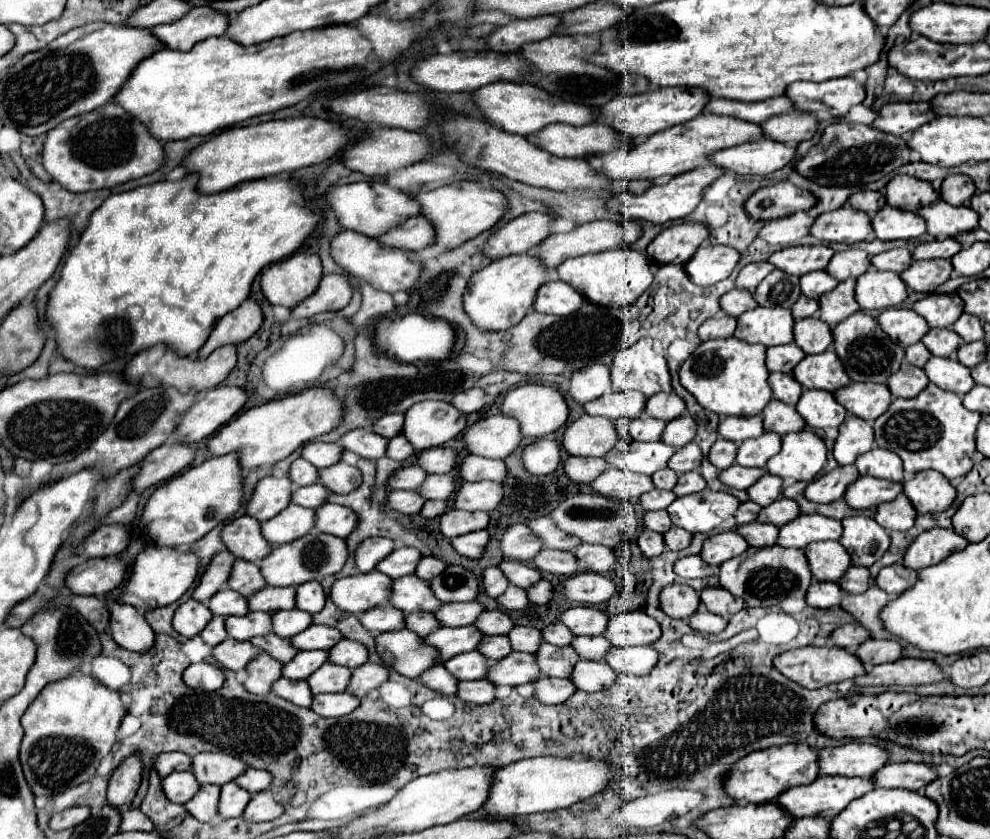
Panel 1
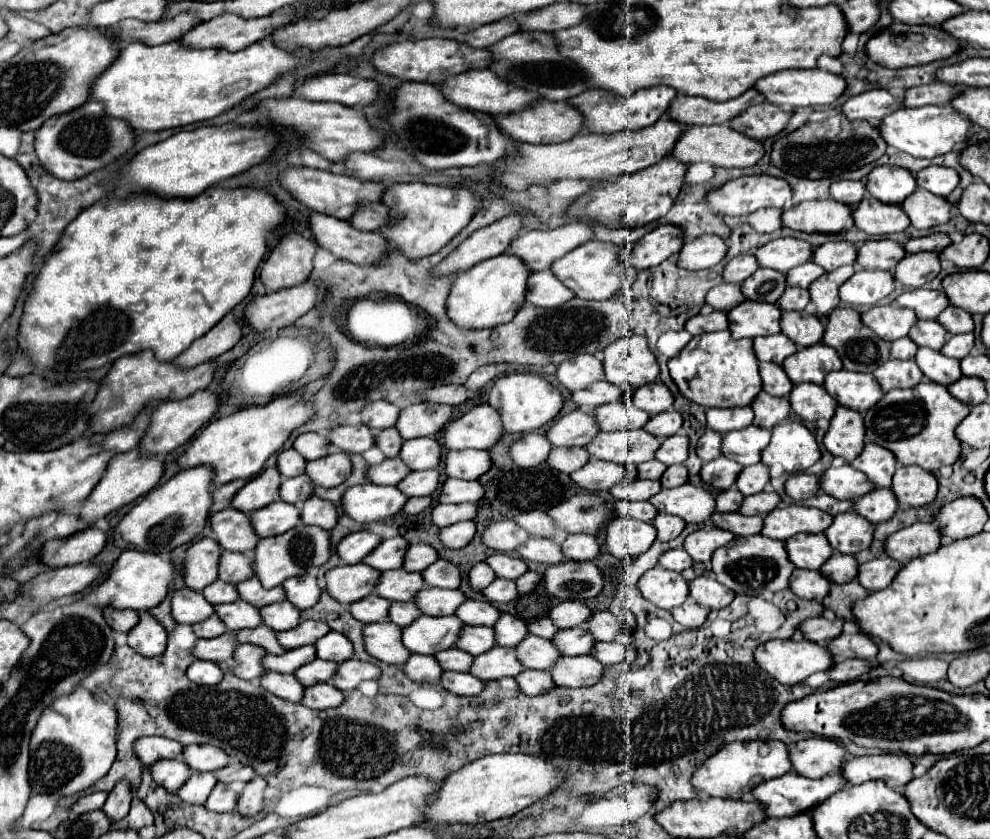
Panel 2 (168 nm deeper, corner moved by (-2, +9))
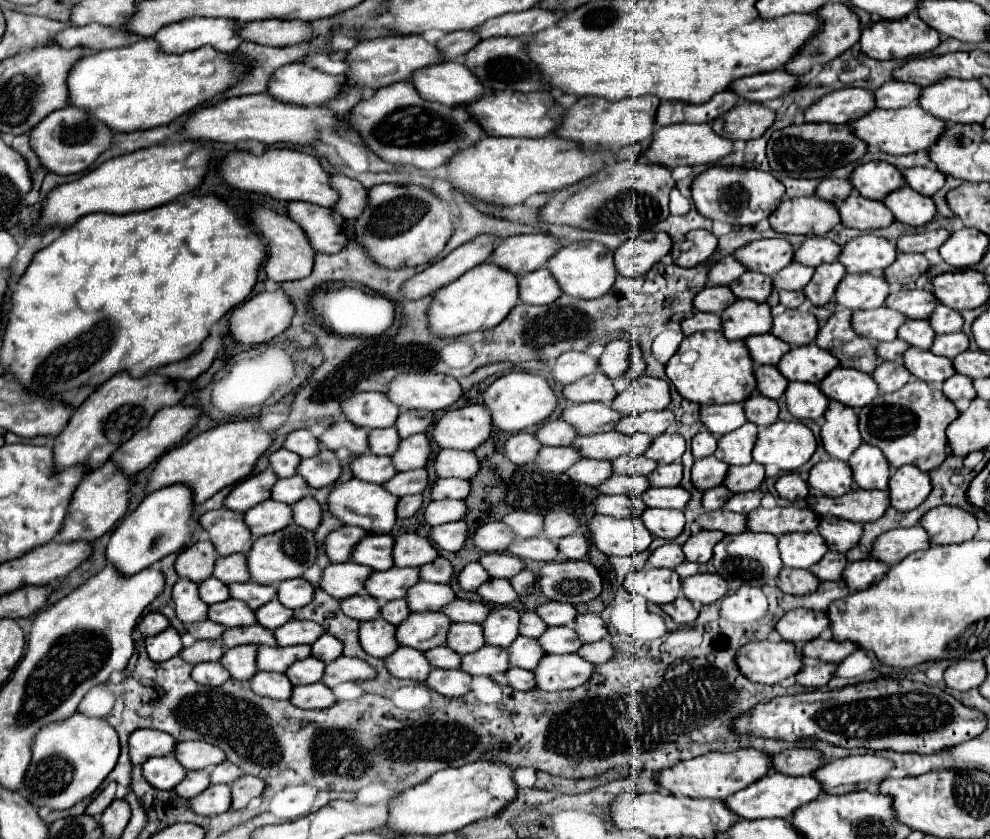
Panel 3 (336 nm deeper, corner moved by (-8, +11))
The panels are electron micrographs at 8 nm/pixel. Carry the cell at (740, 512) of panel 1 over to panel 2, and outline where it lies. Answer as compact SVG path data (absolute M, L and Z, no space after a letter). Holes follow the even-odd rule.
M733 488L723 490L717 496L717 510L719 512L737 512L737 506L741 506L743 498L745 496L739 490L733 490Z

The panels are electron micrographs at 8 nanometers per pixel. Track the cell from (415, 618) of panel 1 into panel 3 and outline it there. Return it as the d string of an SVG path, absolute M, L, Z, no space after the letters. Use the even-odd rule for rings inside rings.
M391 600L391 602L385 602L381 606L381 616L393 624L393 626L399 626L407 616L409 616L409 608L407 608L407 602L405 600Z

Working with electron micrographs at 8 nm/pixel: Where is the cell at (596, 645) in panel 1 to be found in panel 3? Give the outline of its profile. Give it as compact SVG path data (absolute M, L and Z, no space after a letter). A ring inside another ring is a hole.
M559 626L547 628L547 632L539 636L539 646L545 654L573 654L579 650L581 640L571 626Z

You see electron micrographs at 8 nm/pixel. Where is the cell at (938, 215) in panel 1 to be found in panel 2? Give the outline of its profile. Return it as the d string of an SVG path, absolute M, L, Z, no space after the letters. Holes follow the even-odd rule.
M917 188L905 202L903 210L907 212L911 226L915 228L933 228L951 220L953 204L937 194L929 194L929 190Z

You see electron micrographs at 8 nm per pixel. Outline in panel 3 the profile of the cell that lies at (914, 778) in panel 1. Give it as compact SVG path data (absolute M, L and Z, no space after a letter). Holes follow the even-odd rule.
M875 754L865 756L847 756L823 764L811 776L823 784L825 794L849 794L855 790L875 792L887 772L893 768L893 762Z

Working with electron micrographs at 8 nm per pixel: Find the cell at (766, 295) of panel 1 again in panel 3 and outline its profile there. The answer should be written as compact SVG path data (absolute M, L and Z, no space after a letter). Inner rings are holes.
M745 272L739 280L729 284L735 298L749 298L755 302L765 302L771 294L771 276L763 276L757 272Z

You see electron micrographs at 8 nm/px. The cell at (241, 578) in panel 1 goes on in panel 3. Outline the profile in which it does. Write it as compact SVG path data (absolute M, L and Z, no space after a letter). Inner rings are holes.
M229 554L223 558L215 560L215 570L213 576L219 578L225 584L233 584L233 582L247 582L249 570L247 570L247 560L243 554Z

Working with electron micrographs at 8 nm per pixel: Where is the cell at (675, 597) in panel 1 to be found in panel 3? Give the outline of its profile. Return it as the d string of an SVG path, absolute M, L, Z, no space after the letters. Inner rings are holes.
M641 568L639 572L631 572L625 580L625 588L631 594L643 596L649 602L665 604L679 596L681 578L677 572L667 568Z

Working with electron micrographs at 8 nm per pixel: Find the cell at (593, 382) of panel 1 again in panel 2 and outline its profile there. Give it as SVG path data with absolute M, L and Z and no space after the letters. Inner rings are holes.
M579 354L577 358L565 360L557 366L557 380L571 392L585 390L593 382L605 380L603 362L595 354Z

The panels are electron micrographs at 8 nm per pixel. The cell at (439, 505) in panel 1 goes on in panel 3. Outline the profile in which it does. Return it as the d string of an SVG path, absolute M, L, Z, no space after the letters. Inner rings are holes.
M421 494L415 496L403 496L397 502L397 518L411 518L421 508Z

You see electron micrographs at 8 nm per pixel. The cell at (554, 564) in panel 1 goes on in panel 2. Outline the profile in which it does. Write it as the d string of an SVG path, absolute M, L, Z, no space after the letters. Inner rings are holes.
M529 538L525 546L517 548L519 556L527 562L541 562L541 564L557 564L563 562L563 550L557 542L549 538Z

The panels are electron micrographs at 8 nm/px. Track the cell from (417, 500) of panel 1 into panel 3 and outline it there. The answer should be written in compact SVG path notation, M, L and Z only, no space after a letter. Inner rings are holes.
M351 478L347 482L337 482L329 496L327 496L327 506L329 512L339 518L347 526L359 526L367 534L389 534L391 528L395 526L395 506L397 506L397 496L387 494L387 490L379 484L363 482L357 478Z

